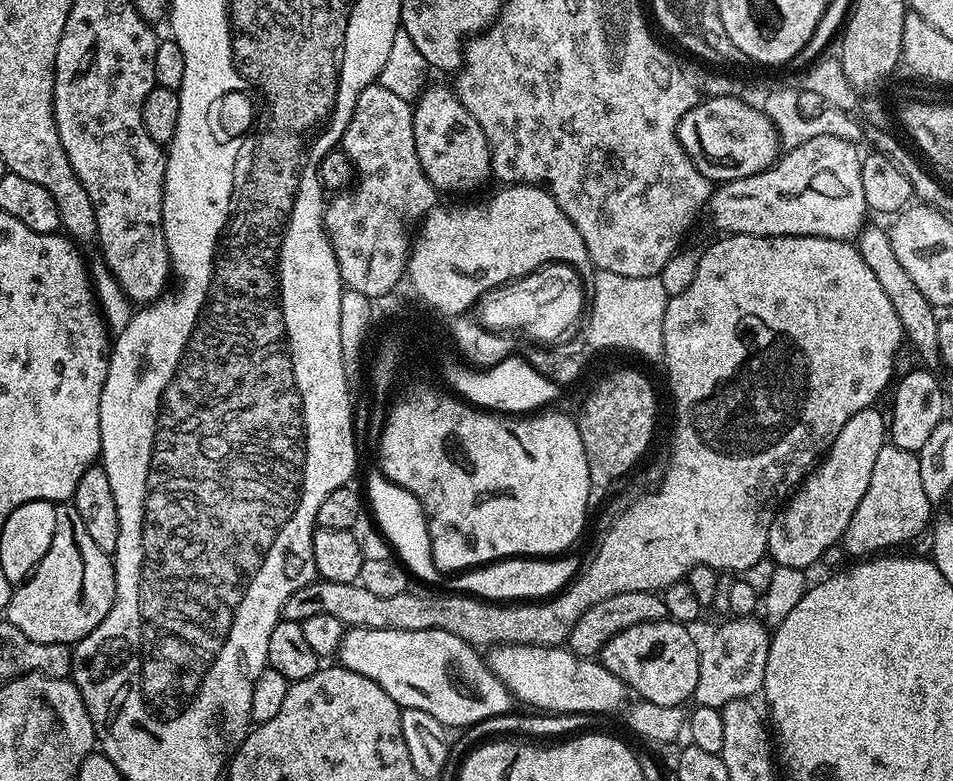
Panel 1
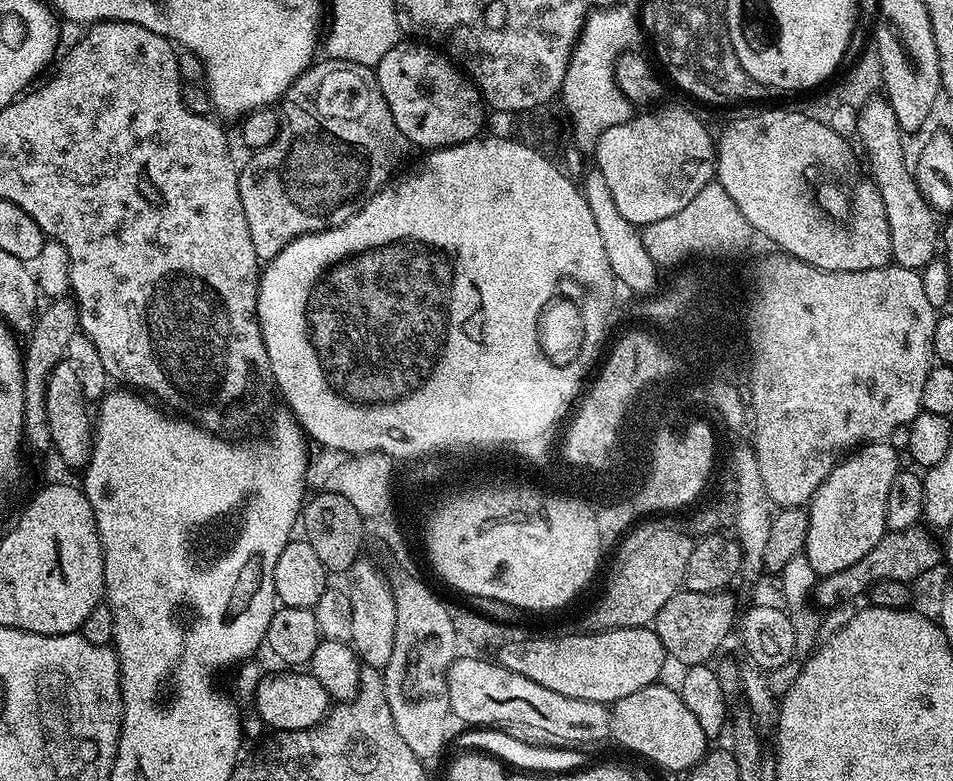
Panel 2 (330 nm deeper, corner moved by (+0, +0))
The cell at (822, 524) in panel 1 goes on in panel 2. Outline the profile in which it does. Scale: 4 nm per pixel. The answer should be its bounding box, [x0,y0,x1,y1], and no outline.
[802,442,902,577]

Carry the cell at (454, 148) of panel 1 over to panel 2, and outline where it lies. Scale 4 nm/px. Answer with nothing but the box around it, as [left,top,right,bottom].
[376,42,486,150]

